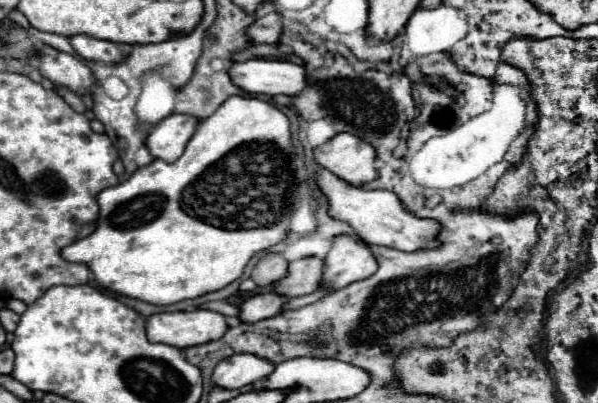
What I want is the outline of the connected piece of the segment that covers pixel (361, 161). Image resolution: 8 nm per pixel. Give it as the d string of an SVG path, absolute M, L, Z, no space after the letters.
M337 134L313 150L319 166L351 186L363 186L377 178L375 148L353 134Z

